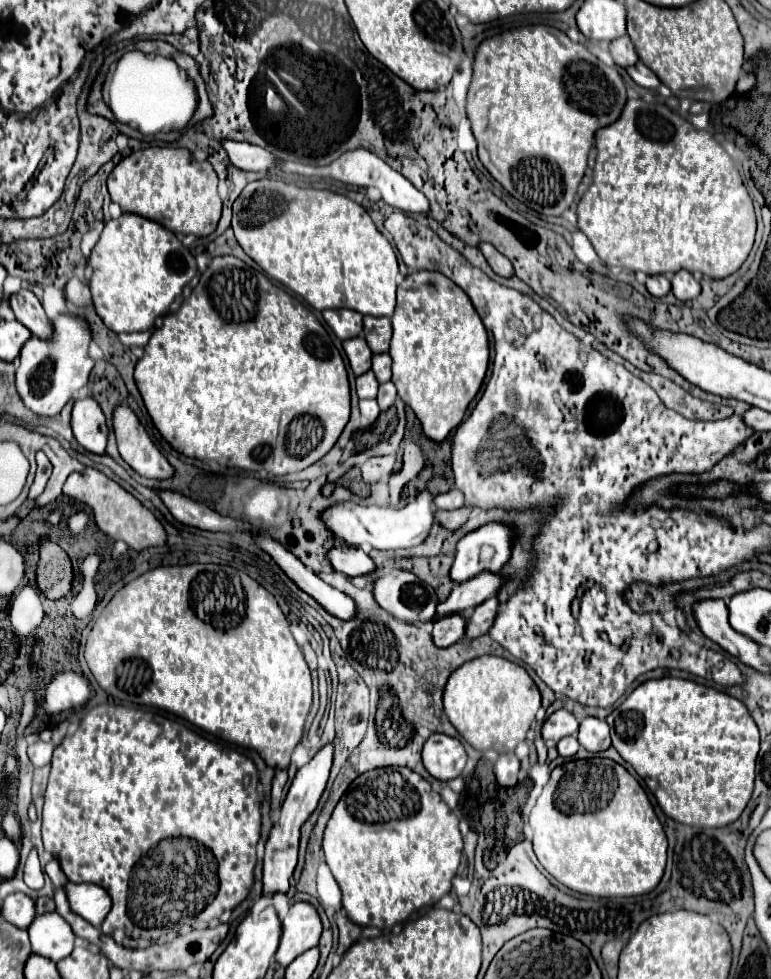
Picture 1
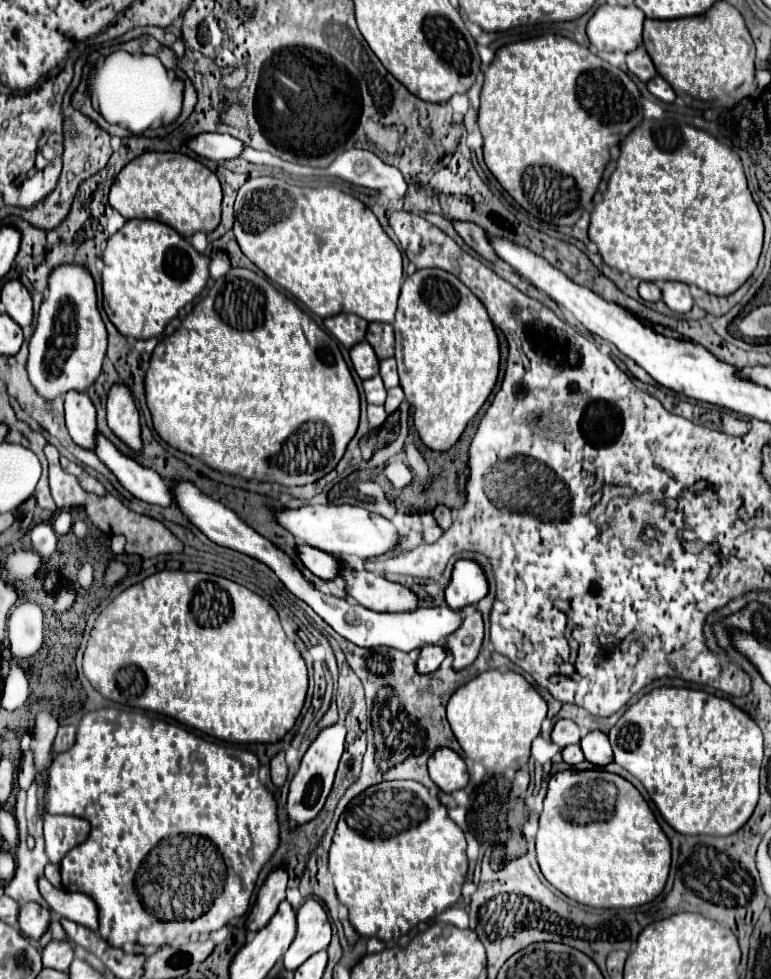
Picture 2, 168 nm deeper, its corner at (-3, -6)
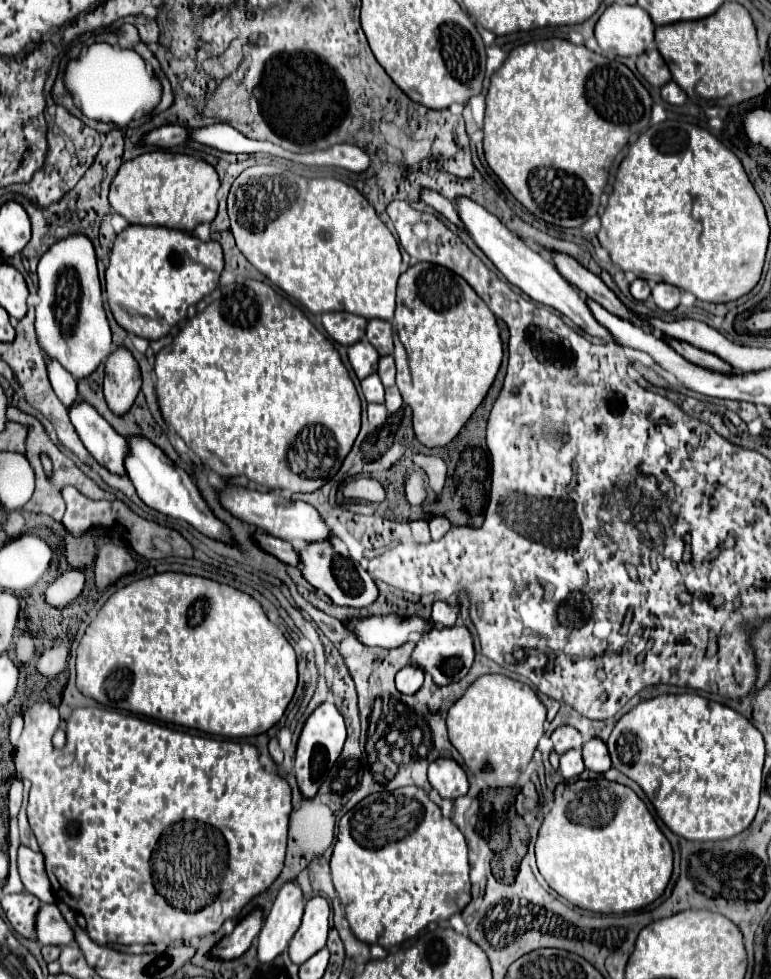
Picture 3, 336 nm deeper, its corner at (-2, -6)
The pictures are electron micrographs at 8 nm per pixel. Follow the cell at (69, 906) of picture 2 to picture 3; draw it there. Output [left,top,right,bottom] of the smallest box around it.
[18,847,54,903]

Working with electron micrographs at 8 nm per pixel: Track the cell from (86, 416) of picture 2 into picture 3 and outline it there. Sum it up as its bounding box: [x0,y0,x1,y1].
[46,357,78,407]

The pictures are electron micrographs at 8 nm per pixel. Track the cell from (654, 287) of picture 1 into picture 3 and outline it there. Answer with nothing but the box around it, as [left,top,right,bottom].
[630,279,650,301]

